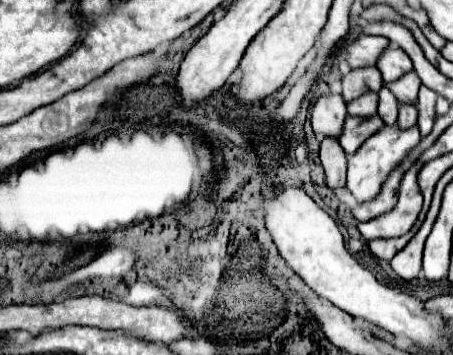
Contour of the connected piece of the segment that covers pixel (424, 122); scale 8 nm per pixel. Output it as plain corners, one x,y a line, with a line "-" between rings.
421,86
419,90
419,100
417,100
417,110
419,110
419,130
421,130
421,136
427,136
433,128
433,122
435,122
435,100
437,100
437,94
433,94
433,90
429,90
427,86

